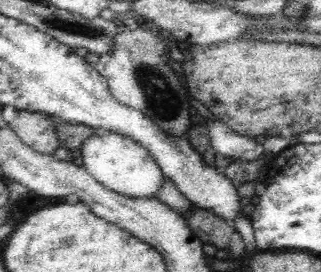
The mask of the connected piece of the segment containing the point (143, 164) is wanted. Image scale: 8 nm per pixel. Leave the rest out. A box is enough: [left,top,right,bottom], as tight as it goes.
[79,128,166,199]

